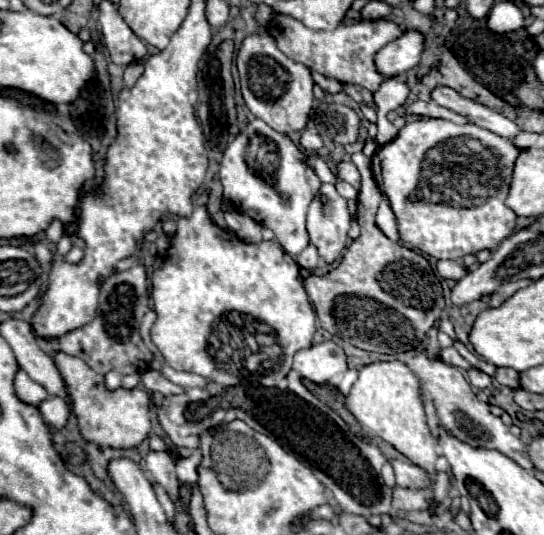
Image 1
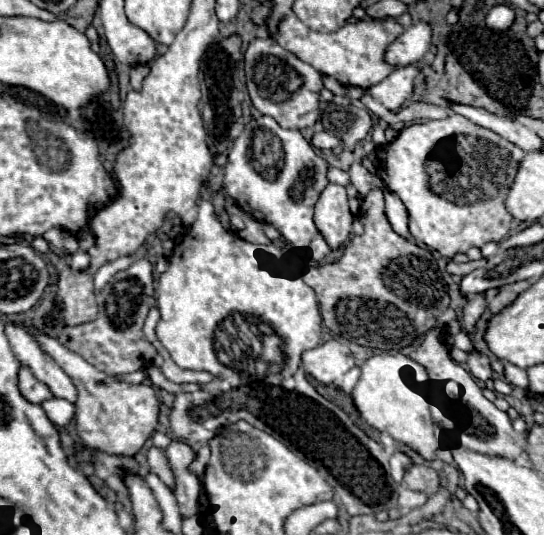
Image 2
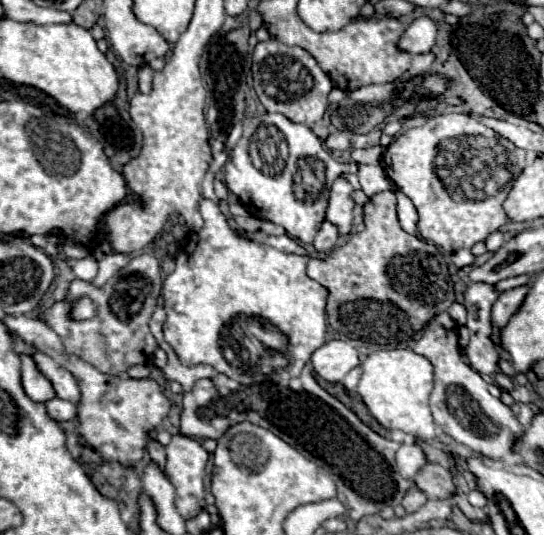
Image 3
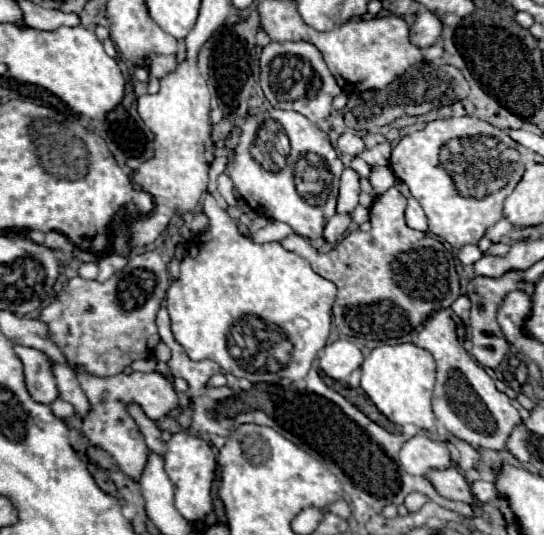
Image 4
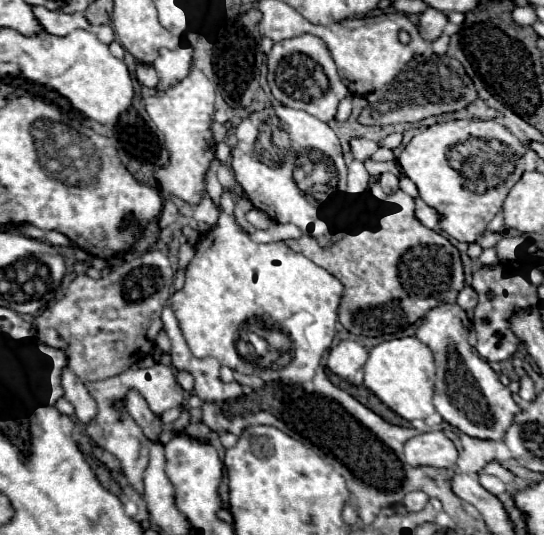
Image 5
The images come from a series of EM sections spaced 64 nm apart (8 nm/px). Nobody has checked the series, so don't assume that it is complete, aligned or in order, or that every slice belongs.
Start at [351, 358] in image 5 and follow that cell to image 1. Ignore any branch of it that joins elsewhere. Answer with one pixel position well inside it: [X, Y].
[319, 364]

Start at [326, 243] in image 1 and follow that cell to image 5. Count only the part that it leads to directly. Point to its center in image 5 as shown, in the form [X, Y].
[358, 178]

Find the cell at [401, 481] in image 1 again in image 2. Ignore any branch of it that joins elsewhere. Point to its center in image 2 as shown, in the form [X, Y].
[424, 478]

